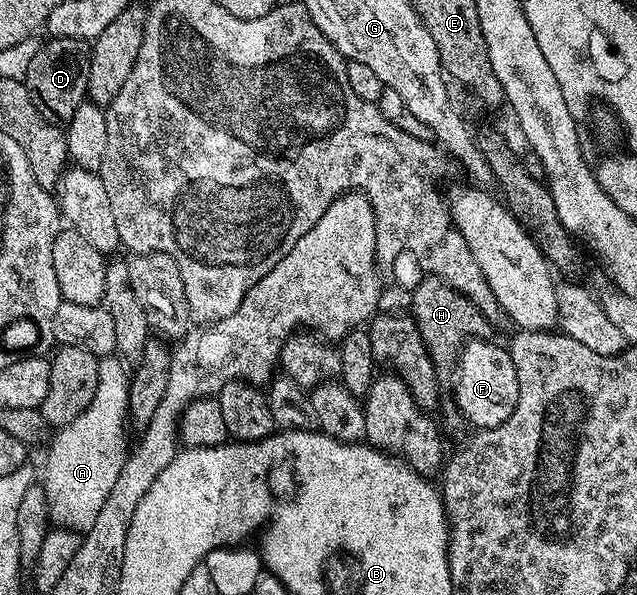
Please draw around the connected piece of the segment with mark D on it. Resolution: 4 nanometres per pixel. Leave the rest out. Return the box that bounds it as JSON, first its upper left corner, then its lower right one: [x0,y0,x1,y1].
[25,36,90,126]

